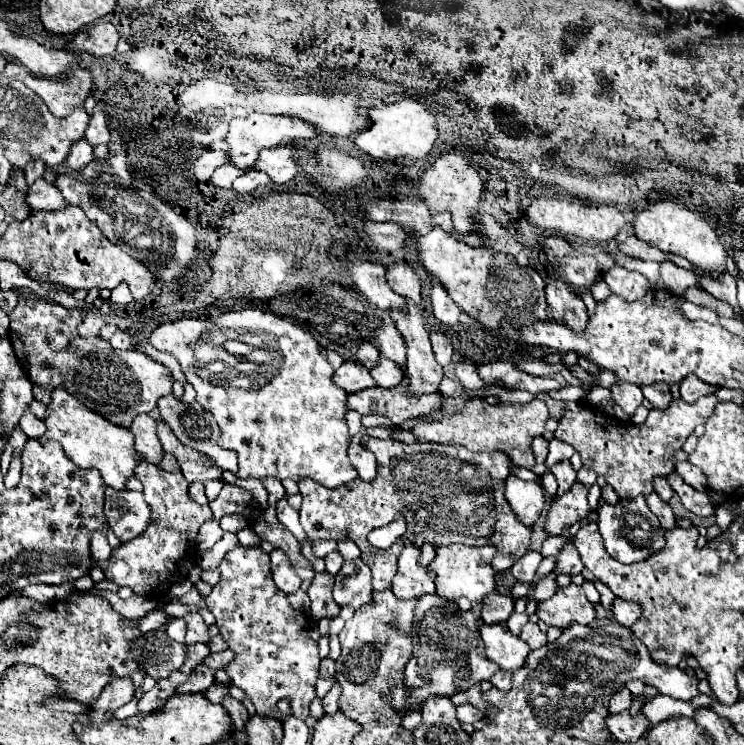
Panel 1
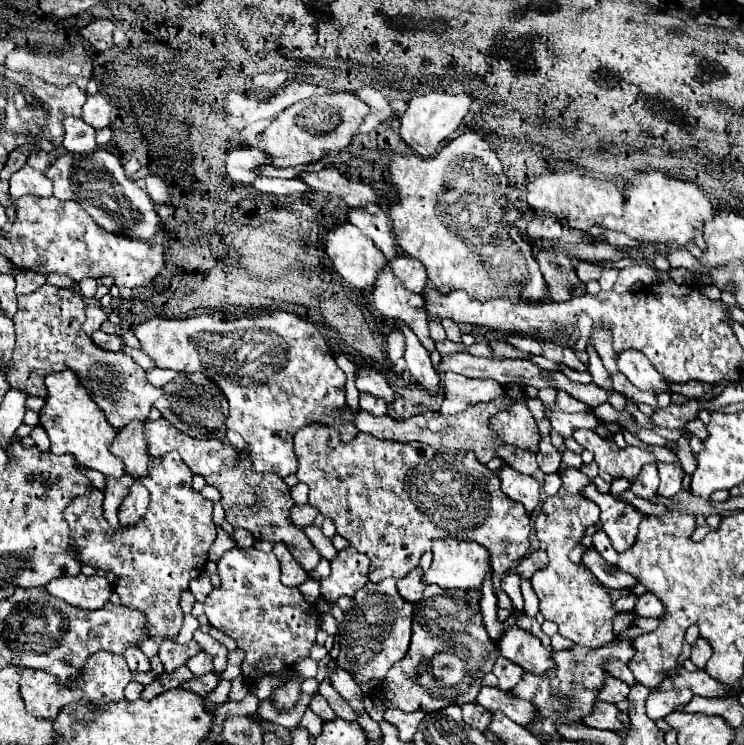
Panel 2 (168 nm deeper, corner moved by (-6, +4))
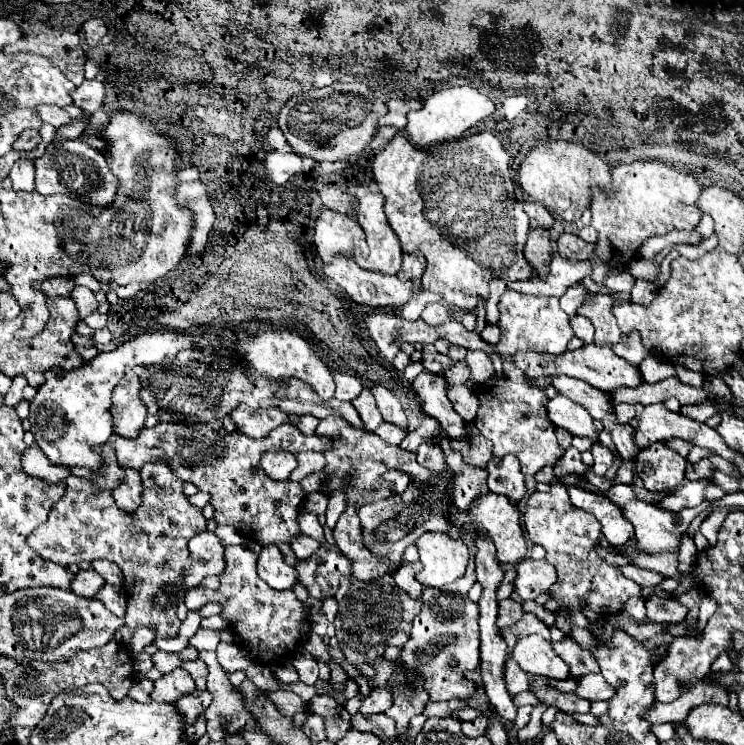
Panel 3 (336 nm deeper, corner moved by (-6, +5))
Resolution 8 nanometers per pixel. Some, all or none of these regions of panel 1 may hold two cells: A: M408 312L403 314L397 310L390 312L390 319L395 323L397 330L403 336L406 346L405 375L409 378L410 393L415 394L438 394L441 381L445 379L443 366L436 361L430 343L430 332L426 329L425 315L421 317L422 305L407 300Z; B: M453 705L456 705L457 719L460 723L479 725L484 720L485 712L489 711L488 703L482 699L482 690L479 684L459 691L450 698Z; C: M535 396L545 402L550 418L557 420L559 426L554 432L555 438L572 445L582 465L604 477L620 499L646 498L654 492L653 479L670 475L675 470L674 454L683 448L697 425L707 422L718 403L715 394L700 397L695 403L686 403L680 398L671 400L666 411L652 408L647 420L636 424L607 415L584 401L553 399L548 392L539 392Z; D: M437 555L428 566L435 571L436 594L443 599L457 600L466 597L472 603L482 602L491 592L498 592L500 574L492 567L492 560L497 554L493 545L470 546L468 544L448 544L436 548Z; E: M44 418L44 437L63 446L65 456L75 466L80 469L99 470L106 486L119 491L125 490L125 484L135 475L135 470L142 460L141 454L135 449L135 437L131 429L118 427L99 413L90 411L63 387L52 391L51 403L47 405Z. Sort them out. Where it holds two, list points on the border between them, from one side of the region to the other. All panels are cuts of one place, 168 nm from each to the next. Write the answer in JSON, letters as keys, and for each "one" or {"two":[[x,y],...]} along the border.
{"A":"one","B":{"two":[[456,706],[462,702],[468,702],[484,713]]},"C":"one","D":"one","E":"one"}

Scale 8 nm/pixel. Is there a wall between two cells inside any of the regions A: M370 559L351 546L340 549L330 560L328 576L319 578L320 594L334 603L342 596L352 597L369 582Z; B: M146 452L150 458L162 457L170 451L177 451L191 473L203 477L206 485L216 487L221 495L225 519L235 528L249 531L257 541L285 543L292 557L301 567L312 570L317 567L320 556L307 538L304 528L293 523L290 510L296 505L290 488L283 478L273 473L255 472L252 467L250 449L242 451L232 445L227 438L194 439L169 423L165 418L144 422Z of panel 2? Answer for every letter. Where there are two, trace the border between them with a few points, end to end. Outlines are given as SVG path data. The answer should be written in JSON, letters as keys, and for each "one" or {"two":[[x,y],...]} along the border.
{"A":"one","B":"one"}

